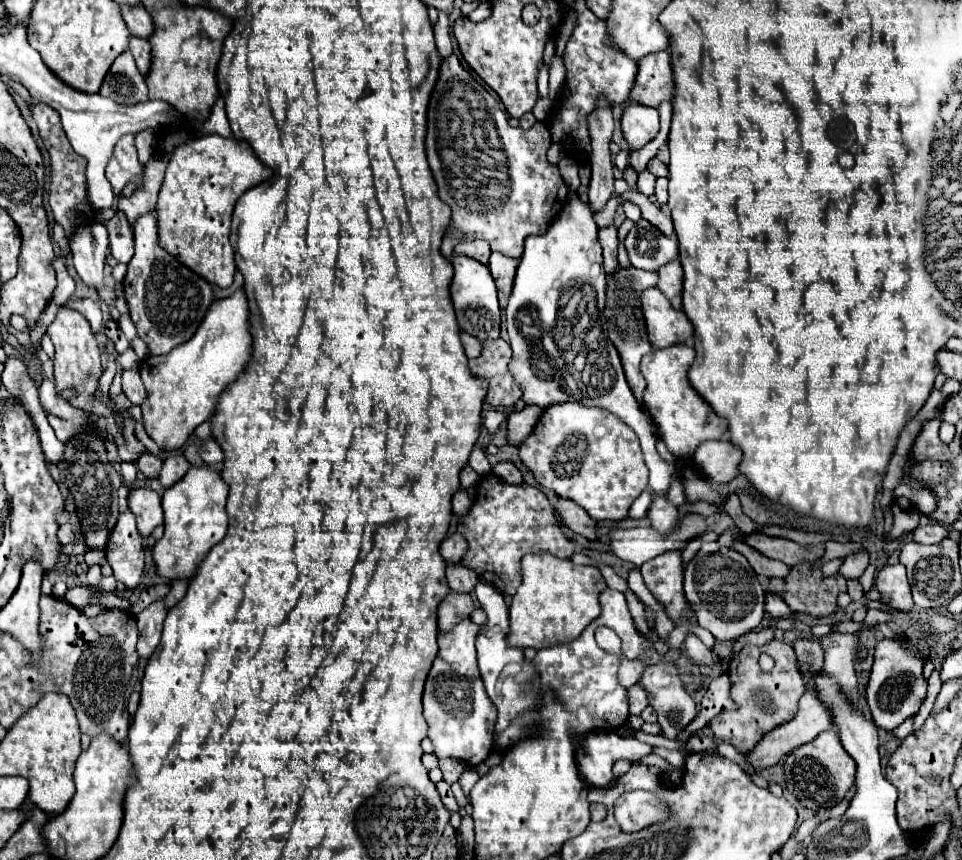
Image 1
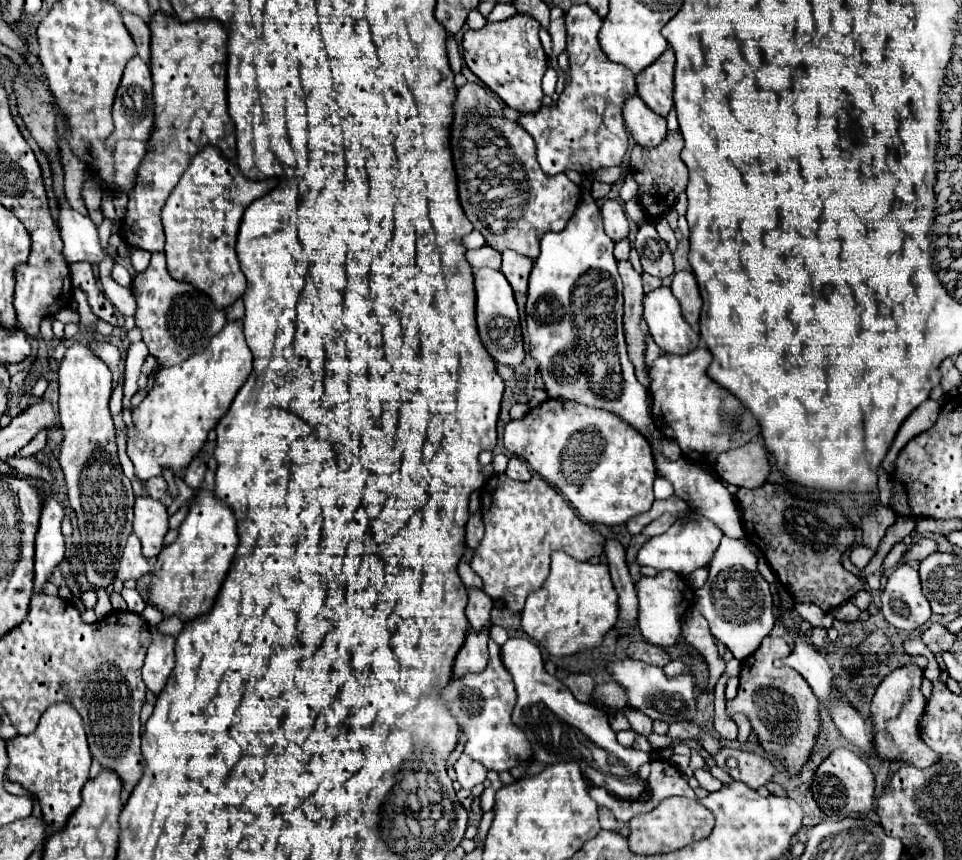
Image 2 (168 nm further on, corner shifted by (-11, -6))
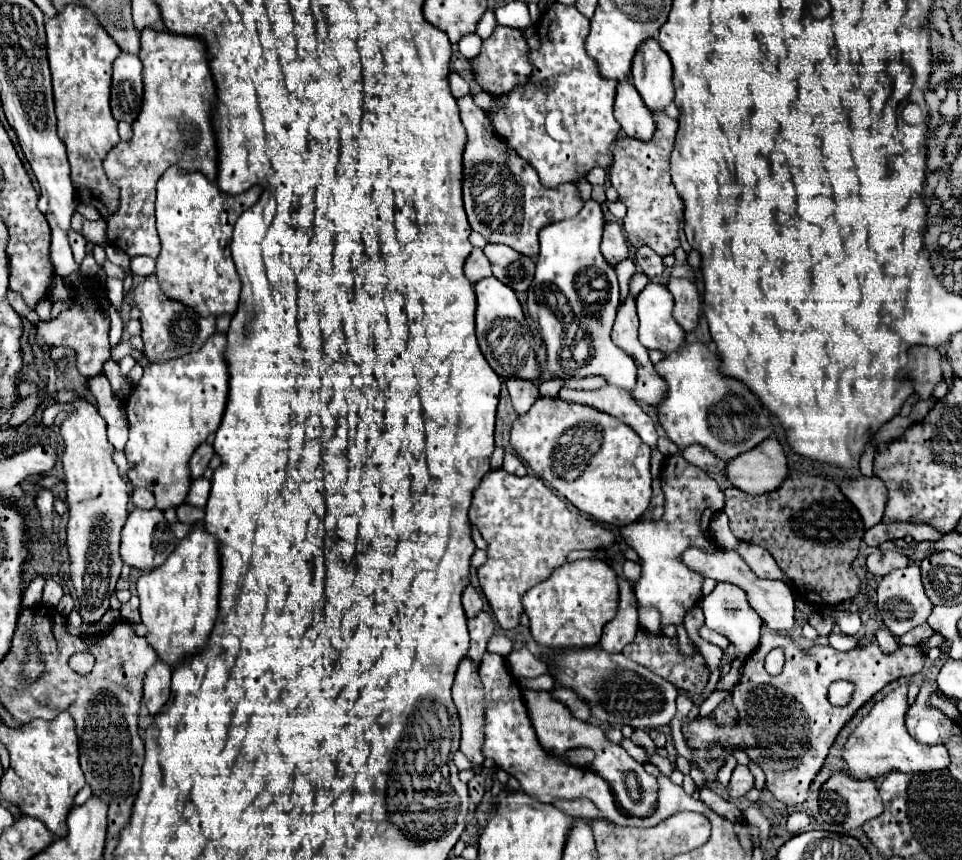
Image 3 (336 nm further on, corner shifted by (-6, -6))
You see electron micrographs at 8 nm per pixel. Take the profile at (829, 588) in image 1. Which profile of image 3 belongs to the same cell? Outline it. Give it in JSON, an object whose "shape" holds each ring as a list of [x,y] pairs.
{"shape":[[[791,472],[777,490],[759,496],[749,496],[731,486],[725,490],[723,512],[729,516],[731,530],[739,540],[757,544],[775,558],[803,602],[835,608],[859,594],[861,580],[851,562],[859,552],[865,526],[859,512],[833,482]]]}

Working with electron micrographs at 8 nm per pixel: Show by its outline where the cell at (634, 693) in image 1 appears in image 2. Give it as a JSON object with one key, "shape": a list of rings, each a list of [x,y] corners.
{"shape":[[[624,708],[622,712],[626,714],[626,718],[630,720],[632,728],[634,728],[634,731],[640,734],[640,736],[648,736],[648,734],[652,732],[652,720],[648,720],[648,718],[644,718],[642,714],[638,714],[638,710],[628,710],[628,708]]]}

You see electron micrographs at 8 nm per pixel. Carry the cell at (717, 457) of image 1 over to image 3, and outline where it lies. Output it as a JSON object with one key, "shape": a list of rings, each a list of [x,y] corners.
{"shape":[[[767,438],[755,450],[739,454],[725,466],[725,478],[747,494],[775,490],[787,476],[787,460],[777,438]]]}

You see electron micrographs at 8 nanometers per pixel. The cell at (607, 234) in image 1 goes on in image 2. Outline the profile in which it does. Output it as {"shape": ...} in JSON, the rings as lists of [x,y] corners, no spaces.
{"shape":[[[618,262],[618,270],[624,282],[624,332],[626,332],[626,346],[628,358],[636,368],[636,376],[642,386],[650,386],[650,374],[644,362],[644,348],[646,348],[646,330],[642,326],[642,278],[632,268],[630,262]]]}

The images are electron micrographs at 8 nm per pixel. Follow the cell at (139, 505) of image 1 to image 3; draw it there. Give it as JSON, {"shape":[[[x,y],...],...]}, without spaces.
{"shape":[[[133,508],[131,510],[123,526],[123,534],[121,534],[121,558],[125,564],[135,566],[139,570],[153,570],[165,562],[165,558],[173,552],[175,546],[177,546],[177,538],[173,536],[169,522],[165,520],[159,508],[151,508],[151,510]]]}

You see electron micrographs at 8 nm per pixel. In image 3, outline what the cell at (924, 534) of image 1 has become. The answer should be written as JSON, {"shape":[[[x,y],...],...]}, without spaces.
{"shape":[[[875,550],[867,556],[867,570],[875,576],[885,576],[897,568],[905,568],[909,562],[909,556],[899,550]]]}

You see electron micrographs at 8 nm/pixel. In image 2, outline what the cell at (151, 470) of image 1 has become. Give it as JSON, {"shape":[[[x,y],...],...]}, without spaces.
{"shape":[[[162,476],[150,478],[150,480],[146,480],[144,488],[146,488],[146,492],[148,492],[148,496],[150,496],[150,498],[160,500],[160,498],[166,494],[166,480],[164,480]]]}

